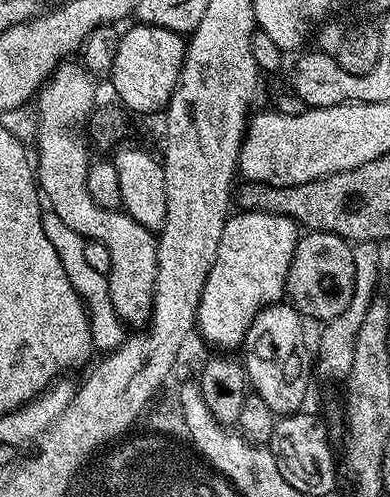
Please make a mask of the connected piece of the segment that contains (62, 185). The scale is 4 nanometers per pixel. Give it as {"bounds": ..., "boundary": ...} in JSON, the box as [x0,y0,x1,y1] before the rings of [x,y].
{"bounds":[34,59,157,327],"boundary":[[[69,59],[60,65],[45,81],[34,98],[36,105],[36,153],[34,149],[34,172],[38,188],[47,208],[74,227],[86,239],[100,241],[110,251],[110,303],[124,320],[125,326],[144,327],[152,318],[154,283],[156,282],[157,234],[142,227],[131,215],[120,209],[98,207],[86,187],[86,175],[90,168],[88,141],[84,138],[84,117],[92,113],[96,105],[94,78],[83,64]]]}

